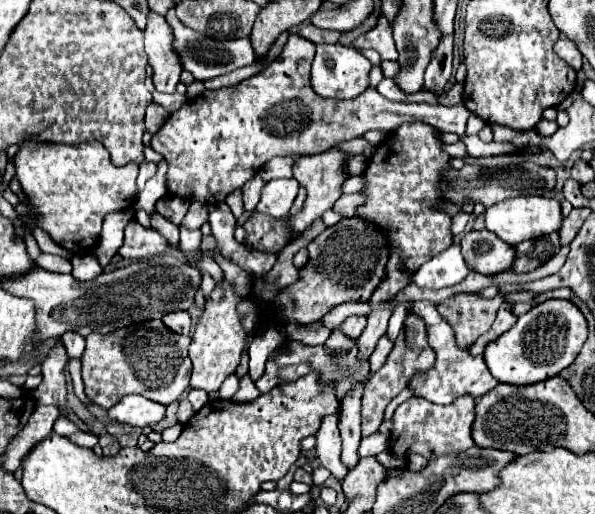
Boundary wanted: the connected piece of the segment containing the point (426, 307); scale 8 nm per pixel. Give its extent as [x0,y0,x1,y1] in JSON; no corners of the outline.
[406,302,498,404]

